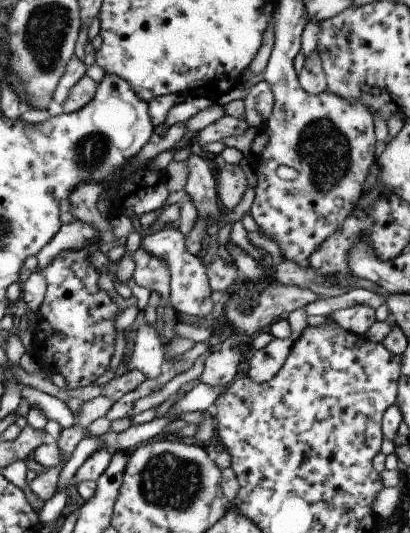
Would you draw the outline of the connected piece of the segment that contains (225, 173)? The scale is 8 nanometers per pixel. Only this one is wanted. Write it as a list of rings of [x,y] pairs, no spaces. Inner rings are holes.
[[[226,163],[224,168],[217,171],[218,194],[224,211],[231,211],[243,198],[247,190],[247,176],[241,166]]]

